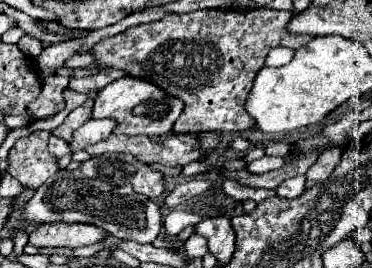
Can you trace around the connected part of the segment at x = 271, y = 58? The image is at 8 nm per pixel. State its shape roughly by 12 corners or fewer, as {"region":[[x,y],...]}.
{"region":[[273,48],[265,66],[283,66],[293,58],[289,48]]}

